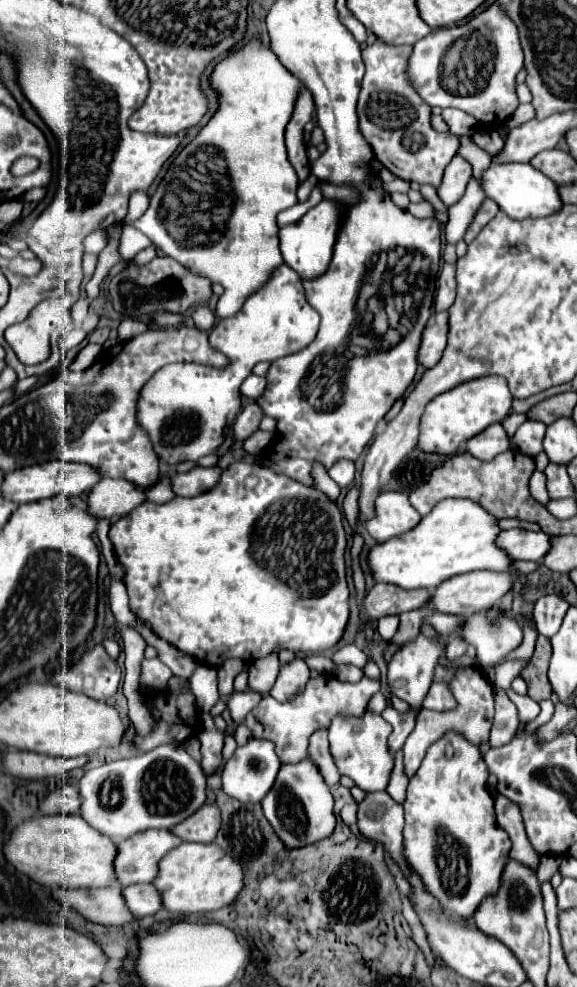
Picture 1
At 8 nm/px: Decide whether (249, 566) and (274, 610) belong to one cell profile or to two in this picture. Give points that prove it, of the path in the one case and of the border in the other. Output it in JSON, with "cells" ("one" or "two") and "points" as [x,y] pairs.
{"cells":"one","points":[[255,589]]}

